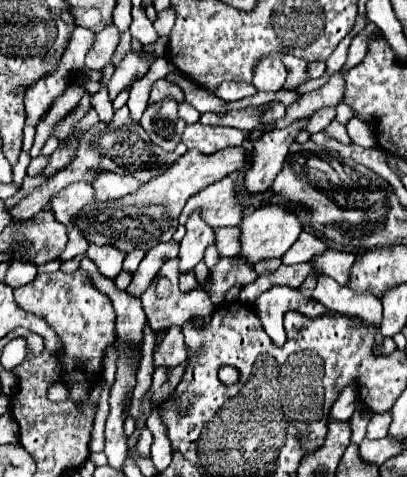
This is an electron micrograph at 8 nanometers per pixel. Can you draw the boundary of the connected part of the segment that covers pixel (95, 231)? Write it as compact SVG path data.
M228 147L212 155L204 155L196 149L190 149L168 171L164 171L150 183L144 183L144 187L138 193L132 193L118 201L106 203L96 201L86 205L78 215L76 227L84 233L84 237L90 243L96 245L114 245L126 253L134 249L148 251L158 243L172 239L178 227L182 207L192 195L196 195L196 191L202 191L204 187L246 167L248 167L248 153L244 147Z

